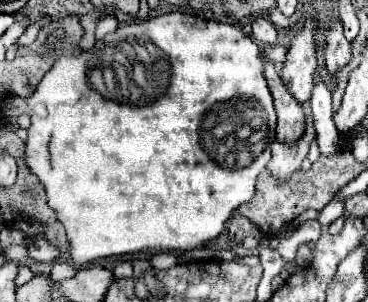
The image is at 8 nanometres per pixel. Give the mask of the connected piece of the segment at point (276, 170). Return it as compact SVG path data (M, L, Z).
M305 103L303 111L305 111L305 123L307 123L303 137L293 145L279 143L279 141L273 141L273 145L271 145L273 157L271 157L271 161L267 165L267 169L277 179L287 179L293 171L299 169L301 161L309 153L309 143L315 139L315 129L313 129L313 123L311 123L311 107L307 107L307 103Z

